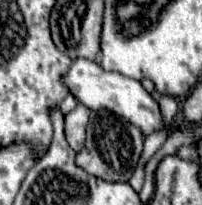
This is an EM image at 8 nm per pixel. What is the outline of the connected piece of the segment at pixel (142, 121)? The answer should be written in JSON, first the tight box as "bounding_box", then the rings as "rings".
{"bounding_box":[62,58,162,134],"rings":[[[76,58],[70,66],[70,70],[64,74],[62,78],[64,86],[68,88],[68,92],[84,106],[88,106],[90,110],[112,110],[114,114],[128,118],[128,122],[132,122],[134,126],[138,126],[144,134],[152,134],[154,130],[162,128],[162,116],[160,116],[160,108],[158,102],[142,88],[142,84],[138,80],[126,78],[118,72],[106,72],[100,68],[98,62],[94,60],[86,60],[86,58]]]}

